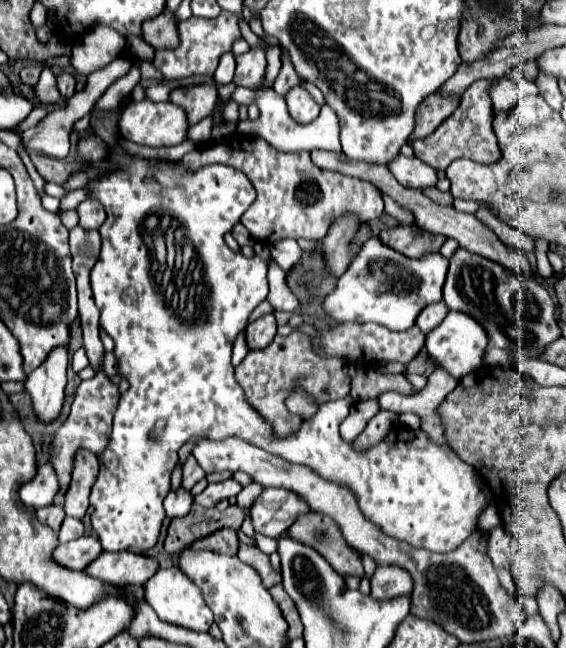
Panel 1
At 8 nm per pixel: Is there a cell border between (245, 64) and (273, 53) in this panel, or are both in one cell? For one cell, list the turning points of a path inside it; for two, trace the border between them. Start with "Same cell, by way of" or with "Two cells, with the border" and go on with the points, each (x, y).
Two cells, with the border (263, 88), (263, 84), (265, 84), (265, 80), (267, 79), (268, 74), (268, 72), (266, 71), (267, 57), (265, 54), (264, 47)

